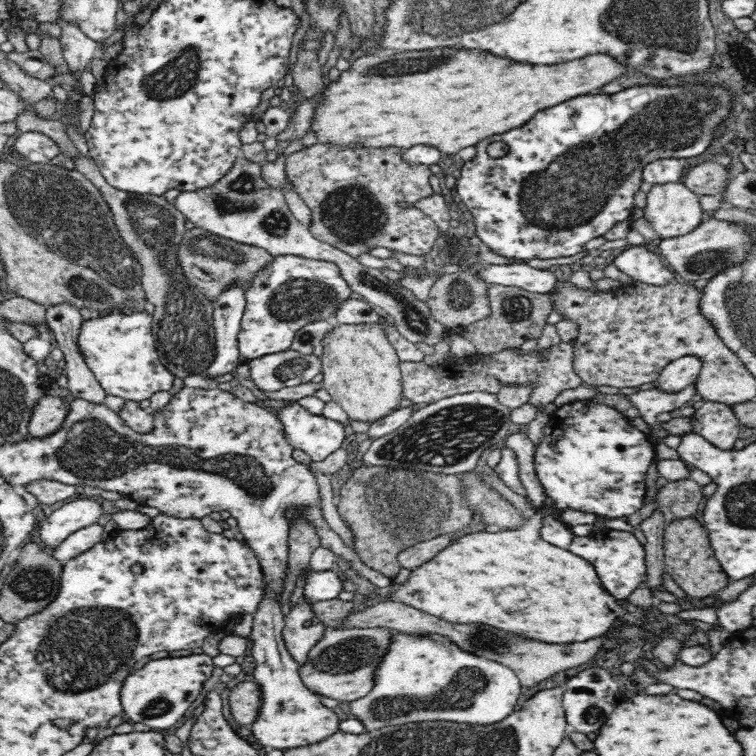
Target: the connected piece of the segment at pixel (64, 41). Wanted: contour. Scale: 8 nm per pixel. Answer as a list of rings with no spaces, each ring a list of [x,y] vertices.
[[[62,21],[59,25],[61,26],[61,49],[70,65],[70,74],[73,70],[85,69],[97,56],[99,44],[88,38],[76,21],[71,23]]]

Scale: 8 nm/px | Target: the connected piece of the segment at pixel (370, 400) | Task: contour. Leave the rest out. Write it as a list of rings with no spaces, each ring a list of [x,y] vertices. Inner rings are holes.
[[[376,321],[371,323],[336,323],[334,327],[332,327],[328,332],[324,333],[323,339],[321,340],[322,343],[322,356],[321,356],[321,373],[322,378],[324,379],[322,381],[322,387],[328,391],[328,394],[330,395],[330,398],[332,401],[337,402],[347,413],[350,419],[356,419],[356,420],[362,420],[362,421],[368,421],[372,422],[373,420],[378,420],[378,418],[382,418],[383,416],[386,416],[387,414],[390,414],[393,410],[398,409],[400,406],[400,400],[402,400],[402,387],[400,387],[400,378],[402,378],[400,374],[400,369],[398,368],[398,363],[401,361],[399,359],[399,356],[397,355],[396,349],[392,346],[392,343],[387,339],[387,332],[384,330],[383,321]]]

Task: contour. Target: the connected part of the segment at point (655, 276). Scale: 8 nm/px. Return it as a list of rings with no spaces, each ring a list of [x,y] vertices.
[[[643,245],[626,247],[615,252],[611,264],[630,276],[634,282],[661,285],[675,281],[674,272],[664,260]]]

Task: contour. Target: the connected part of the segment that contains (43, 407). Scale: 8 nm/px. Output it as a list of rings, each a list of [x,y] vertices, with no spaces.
[[[48,393],[37,398],[27,426],[30,436],[43,437],[57,431],[67,413],[66,401]]]

